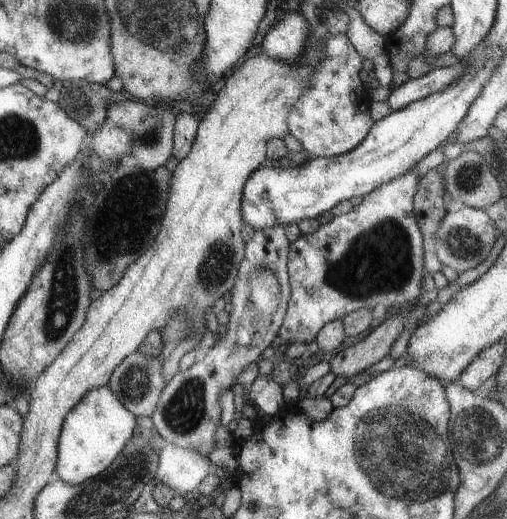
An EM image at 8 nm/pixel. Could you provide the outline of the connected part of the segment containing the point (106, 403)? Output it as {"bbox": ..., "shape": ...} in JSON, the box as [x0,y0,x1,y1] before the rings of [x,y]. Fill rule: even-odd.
{"bbox":[57,385,136,485],"shape":[[[109,385],[87,391],[66,415],[58,441],[57,475],[69,485],[79,485],[105,471],[133,437],[136,416],[113,395]]]}

